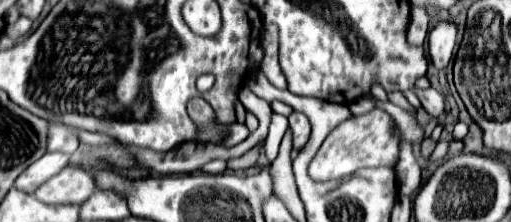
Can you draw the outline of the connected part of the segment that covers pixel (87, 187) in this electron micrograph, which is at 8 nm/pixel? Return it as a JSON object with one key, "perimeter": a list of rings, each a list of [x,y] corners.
{"perimeter":[[[67,166],[51,180],[41,184],[35,192],[45,204],[83,204],[95,192],[93,178],[81,168]]]}

